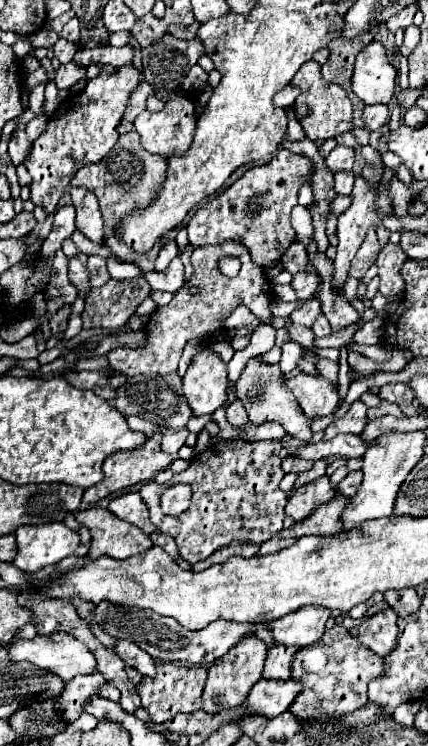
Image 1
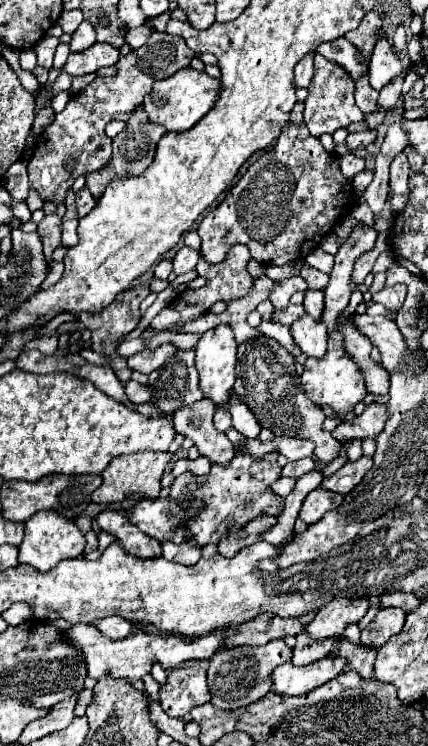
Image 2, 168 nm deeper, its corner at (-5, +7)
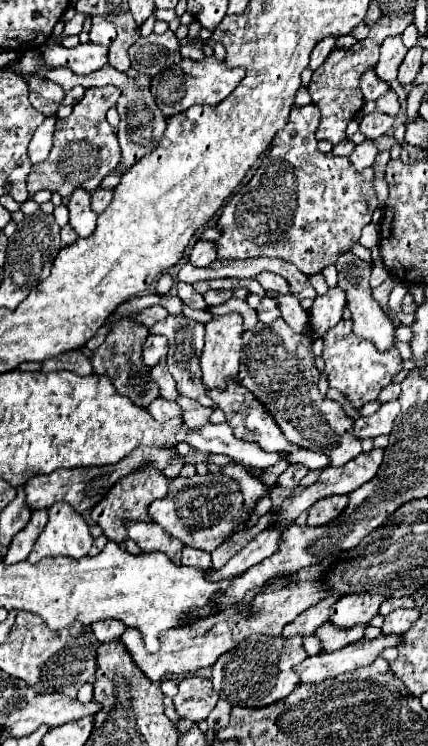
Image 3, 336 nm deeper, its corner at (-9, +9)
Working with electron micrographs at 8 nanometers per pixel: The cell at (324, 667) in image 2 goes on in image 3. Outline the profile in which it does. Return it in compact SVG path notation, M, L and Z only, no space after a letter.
M378 636L374 640L360 640L356 644L344 646L342 650L334 650L330 654L308 656L302 664L294 666L294 672L300 676L300 684L320 684L328 678L336 678L344 672L352 672L356 668L368 666L380 652L388 646L396 646L400 636Z

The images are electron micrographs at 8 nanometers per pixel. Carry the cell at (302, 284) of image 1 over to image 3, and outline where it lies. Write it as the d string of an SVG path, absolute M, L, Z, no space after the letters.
M258 274L256 278L260 282L260 286L266 290L266 292L274 292L274 294L290 294L290 284L282 278L282 276L276 276L276 274Z

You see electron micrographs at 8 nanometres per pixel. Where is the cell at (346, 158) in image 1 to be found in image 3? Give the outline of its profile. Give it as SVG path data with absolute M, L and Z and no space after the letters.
M372 112L372 114L368 114L368 116L364 116L360 120L360 132L368 140L376 140L382 134L386 134L392 124L394 124L394 118L392 116L386 116L382 112Z

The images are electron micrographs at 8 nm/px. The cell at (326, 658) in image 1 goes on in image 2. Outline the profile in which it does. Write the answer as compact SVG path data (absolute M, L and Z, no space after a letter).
M342 638L336 644L336 650L332 656L342 656L348 660L348 668L356 670L362 678L370 680L374 674L374 660L376 660L376 650L374 648L364 648L364 646L354 646L346 638Z

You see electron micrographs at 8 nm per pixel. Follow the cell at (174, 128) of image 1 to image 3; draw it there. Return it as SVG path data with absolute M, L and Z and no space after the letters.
M214 56L204 58L202 62L194 62L190 58L180 60L178 64L166 68L162 74L156 74L152 78L150 92L156 98L158 108L166 118L172 118L180 112L186 112L194 104L206 104L206 106L218 106L226 96L232 94L232 90L240 84L244 78L242 68L226 68L224 62L218 62Z

